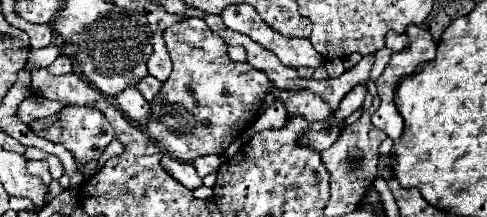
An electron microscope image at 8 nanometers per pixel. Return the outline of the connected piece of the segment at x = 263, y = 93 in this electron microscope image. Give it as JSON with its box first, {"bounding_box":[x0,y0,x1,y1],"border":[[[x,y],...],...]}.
{"bounding_box":[147,18,333,162],"border":[[[185,18],[173,24],[165,30],[163,38],[173,60],[173,72],[151,102],[147,132],[171,158],[193,162],[199,156],[223,154],[241,130],[253,124],[275,100],[285,104],[287,118],[299,114],[307,122],[314,122],[311,130],[319,131],[329,126],[333,110],[321,96],[309,90],[293,93],[277,88],[265,72],[251,64],[231,62],[227,44],[223,44],[221,36],[211,32],[201,18]]]}

